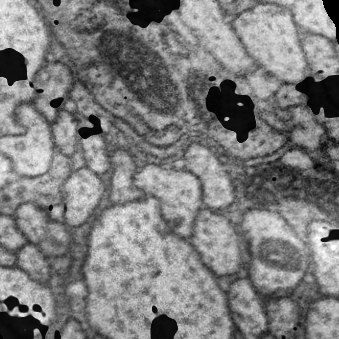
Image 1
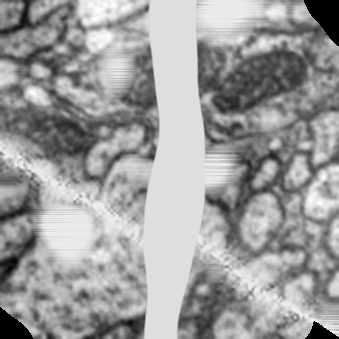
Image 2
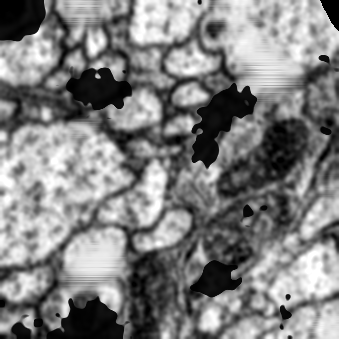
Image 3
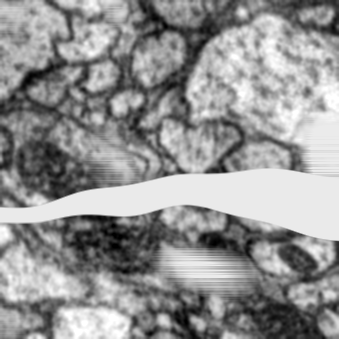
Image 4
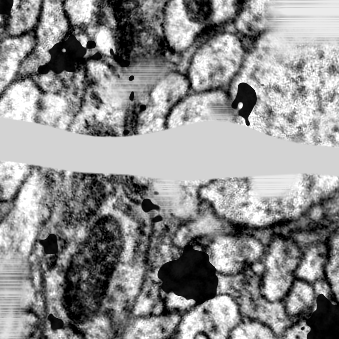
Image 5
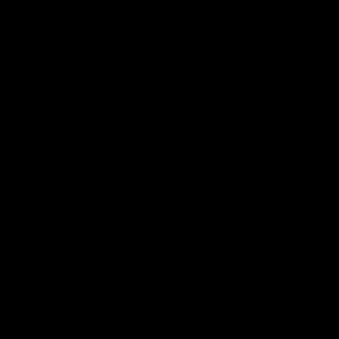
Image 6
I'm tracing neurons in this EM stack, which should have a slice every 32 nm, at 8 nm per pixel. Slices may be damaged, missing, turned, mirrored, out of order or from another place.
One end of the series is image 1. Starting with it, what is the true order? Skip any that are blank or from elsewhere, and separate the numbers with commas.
1, 5, 2, 4, 3

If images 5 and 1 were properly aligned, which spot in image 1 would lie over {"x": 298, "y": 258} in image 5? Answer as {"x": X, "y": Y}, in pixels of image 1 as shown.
{"x": 47, "y": 253}

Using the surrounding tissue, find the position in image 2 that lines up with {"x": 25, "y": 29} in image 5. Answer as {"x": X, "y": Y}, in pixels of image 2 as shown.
{"x": 18, "y": 16}

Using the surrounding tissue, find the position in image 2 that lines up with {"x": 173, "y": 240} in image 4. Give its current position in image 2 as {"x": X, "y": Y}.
{"x": 117, "y": 117}

